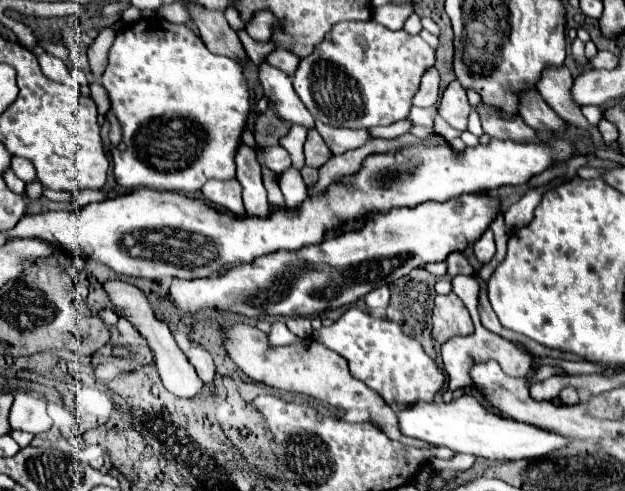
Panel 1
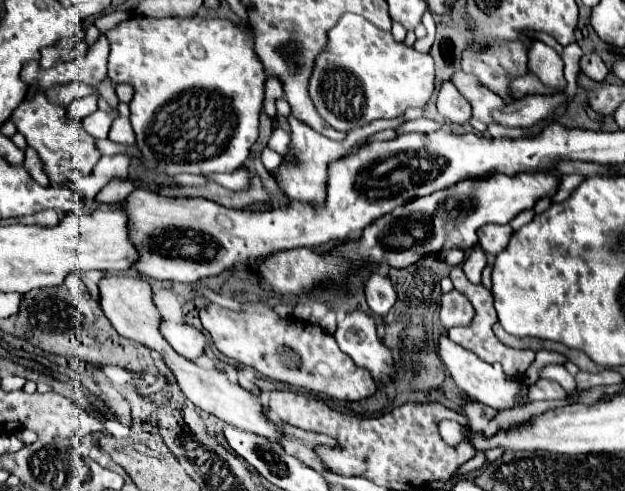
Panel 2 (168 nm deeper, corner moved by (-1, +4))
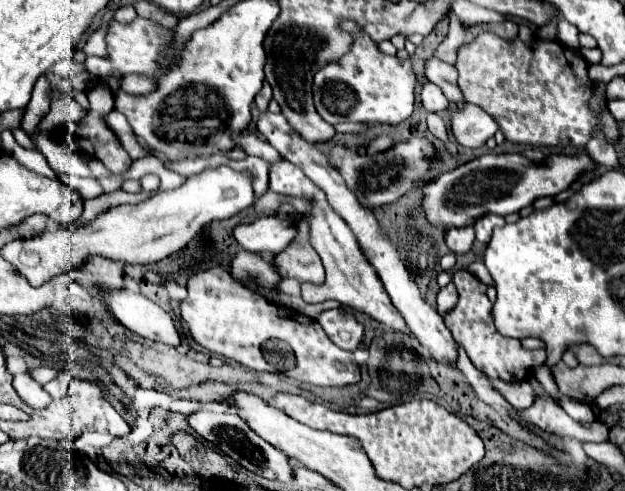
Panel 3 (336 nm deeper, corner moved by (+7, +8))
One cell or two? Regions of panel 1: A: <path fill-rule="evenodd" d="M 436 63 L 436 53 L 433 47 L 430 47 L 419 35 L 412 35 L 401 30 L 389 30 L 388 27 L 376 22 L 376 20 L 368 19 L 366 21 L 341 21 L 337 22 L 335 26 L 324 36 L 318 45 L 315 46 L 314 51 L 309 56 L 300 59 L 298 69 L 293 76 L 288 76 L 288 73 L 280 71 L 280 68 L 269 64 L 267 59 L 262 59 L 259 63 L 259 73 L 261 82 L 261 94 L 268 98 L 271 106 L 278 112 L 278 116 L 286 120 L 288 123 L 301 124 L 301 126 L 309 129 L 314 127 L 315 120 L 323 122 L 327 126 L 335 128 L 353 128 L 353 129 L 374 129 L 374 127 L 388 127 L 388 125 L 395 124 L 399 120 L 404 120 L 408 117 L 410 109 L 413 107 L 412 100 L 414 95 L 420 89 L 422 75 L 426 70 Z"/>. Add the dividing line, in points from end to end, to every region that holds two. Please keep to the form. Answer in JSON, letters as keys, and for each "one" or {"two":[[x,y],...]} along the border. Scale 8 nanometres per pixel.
{"A":{"two":[[291,76],[293,90],[315,119]]}}

